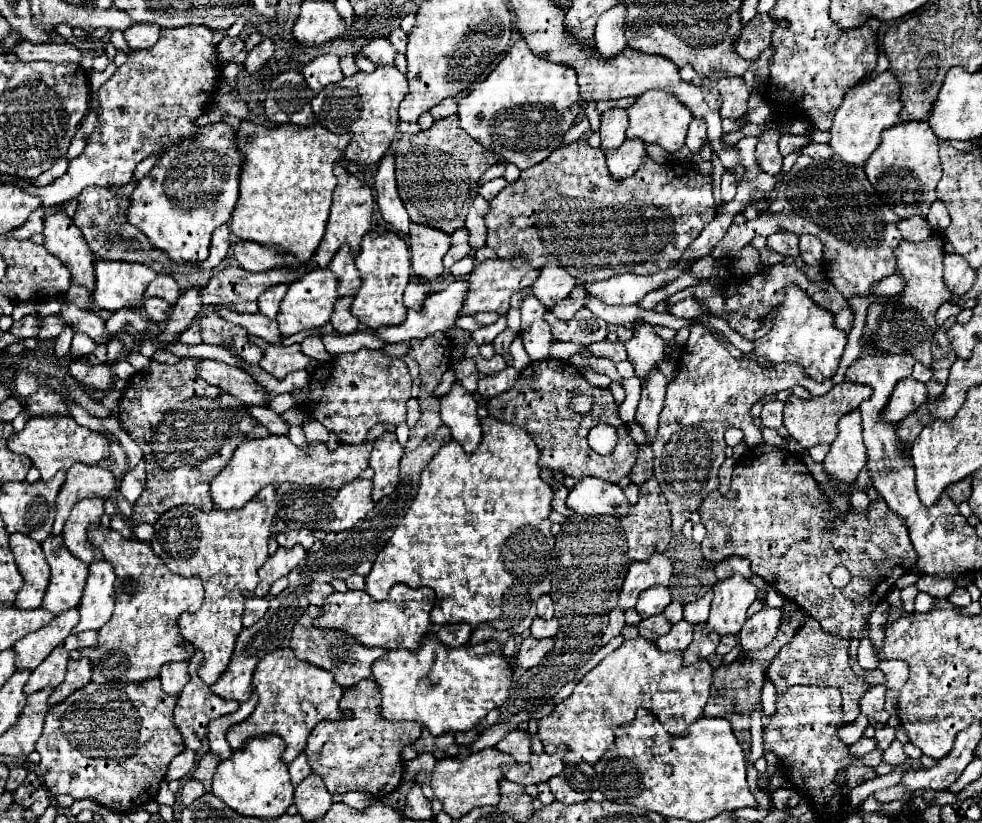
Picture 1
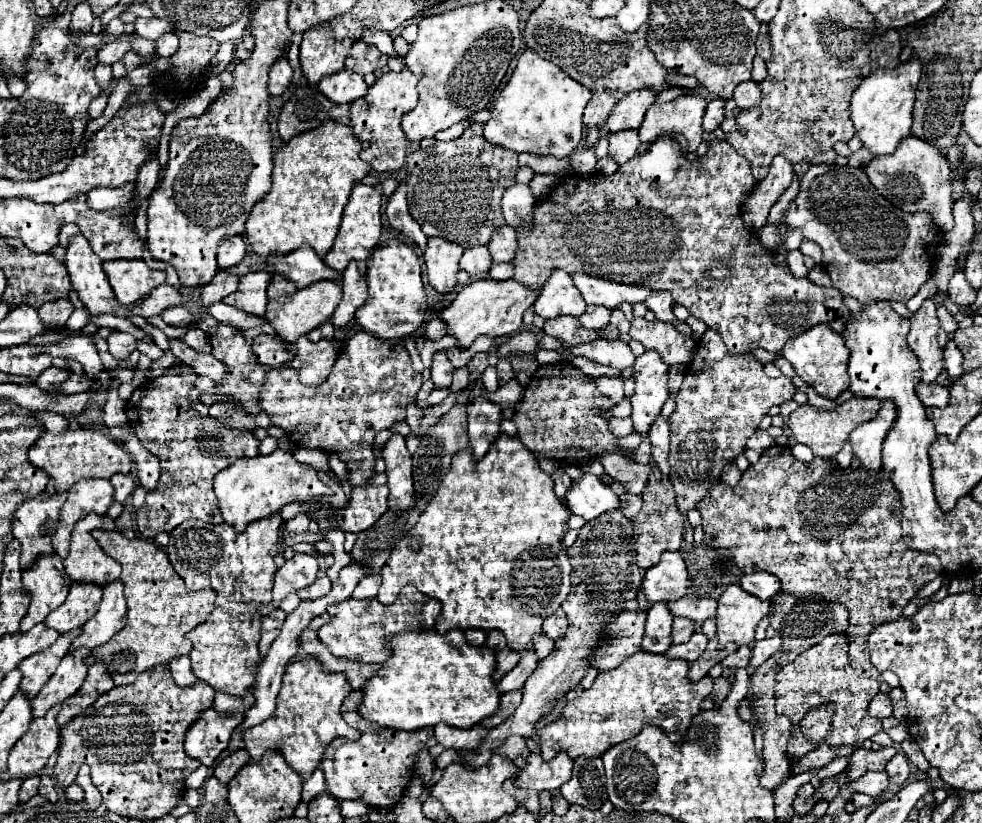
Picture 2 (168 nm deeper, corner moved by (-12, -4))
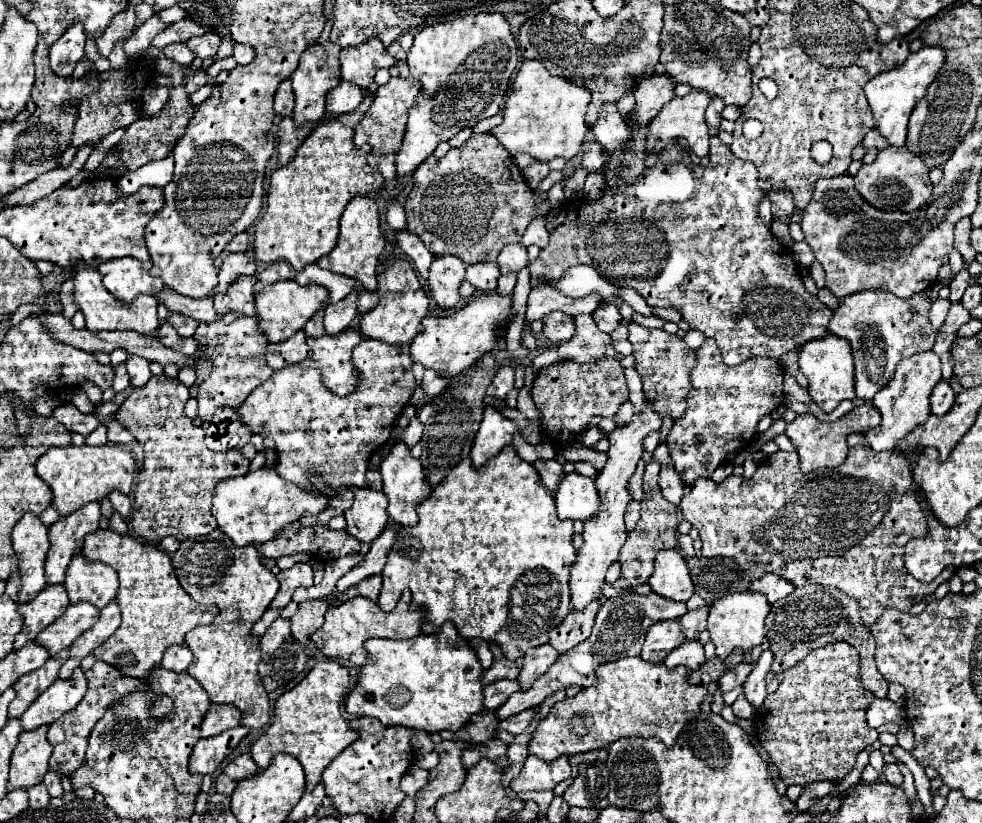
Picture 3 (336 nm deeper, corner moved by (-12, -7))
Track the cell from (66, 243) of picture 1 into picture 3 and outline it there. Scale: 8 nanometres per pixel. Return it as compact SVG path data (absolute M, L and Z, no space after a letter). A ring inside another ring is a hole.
M79 264L75 272L75 302L79 304L79 310L85 314L87 330L101 332L101 330L135 330L139 334L153 334L159 328L157 318L157 298L143 294L135 298L135 302L119 302L111 294L107 294L101 274L97 270L89 270L87 264Z

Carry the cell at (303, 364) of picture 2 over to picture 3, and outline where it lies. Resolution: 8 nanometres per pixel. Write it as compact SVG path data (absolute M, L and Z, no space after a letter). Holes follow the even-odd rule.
M349 328L337 336L323 334L321 338L309 338L307 344L313 356L303 360L303 368L317 368L323 374L323 384L337 396L347 396L357 390L359 374L351 364L353 348L363 340L361 332Z

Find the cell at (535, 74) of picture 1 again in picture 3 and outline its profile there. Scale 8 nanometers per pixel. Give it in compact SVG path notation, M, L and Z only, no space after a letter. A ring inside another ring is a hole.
M525 60L515 76L511 94L507 96L507 104L505 104L505 118L503 124L499 124L497 128L491 130L491 134L503 144L503 148L515 156L517 152L525 152L531 158L539 160L539 162L549 162L557 156L569 160L575 154L579 154L579 150L583 148L585 136L589 134L589 126L585 124L585 114L587 114L587 106L591 102L591 92L587 88L581 88L561 76L553 76L547 72L547 68L541 62L531 62Z

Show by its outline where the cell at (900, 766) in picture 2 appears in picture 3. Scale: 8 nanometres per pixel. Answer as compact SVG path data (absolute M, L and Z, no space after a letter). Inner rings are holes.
M885 764L885 778L893 786L901 786L903 784L903 774L901 774L897 764Z

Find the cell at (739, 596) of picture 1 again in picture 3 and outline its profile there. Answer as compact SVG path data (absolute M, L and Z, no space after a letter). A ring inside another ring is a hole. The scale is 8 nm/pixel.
M735 592L717 600L709 610L707 630L711 632L711 642L715 644L715 654L719 660L725 660L735 648L751 650L753 646L763 644L765 640L765 618L771 606L767 598L759 592Z

